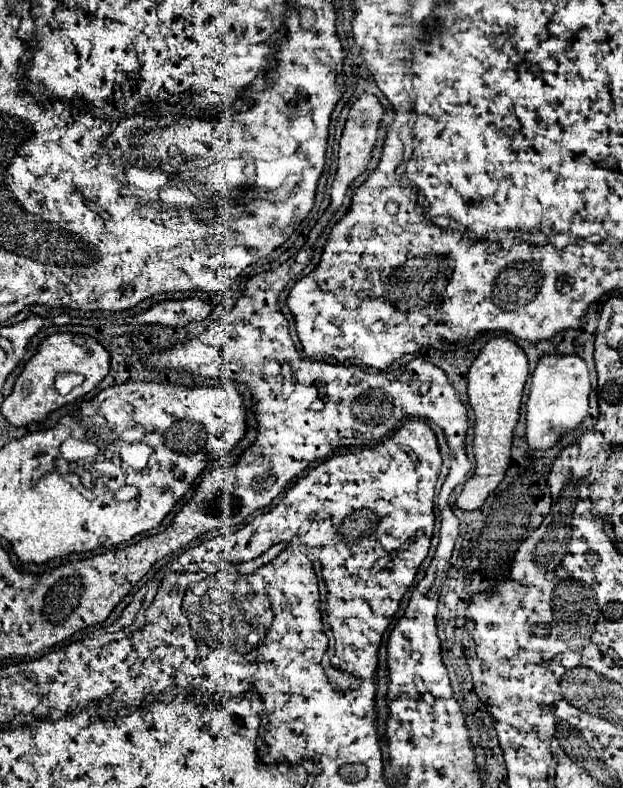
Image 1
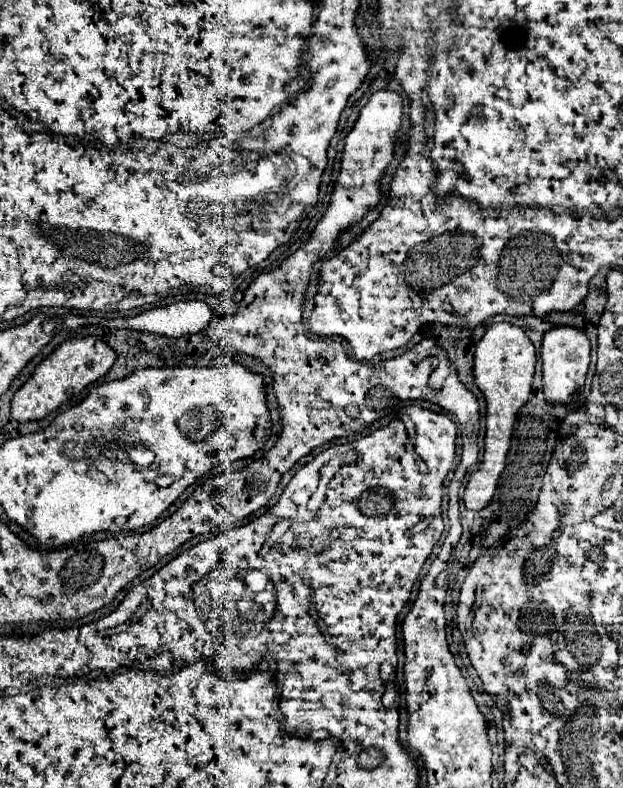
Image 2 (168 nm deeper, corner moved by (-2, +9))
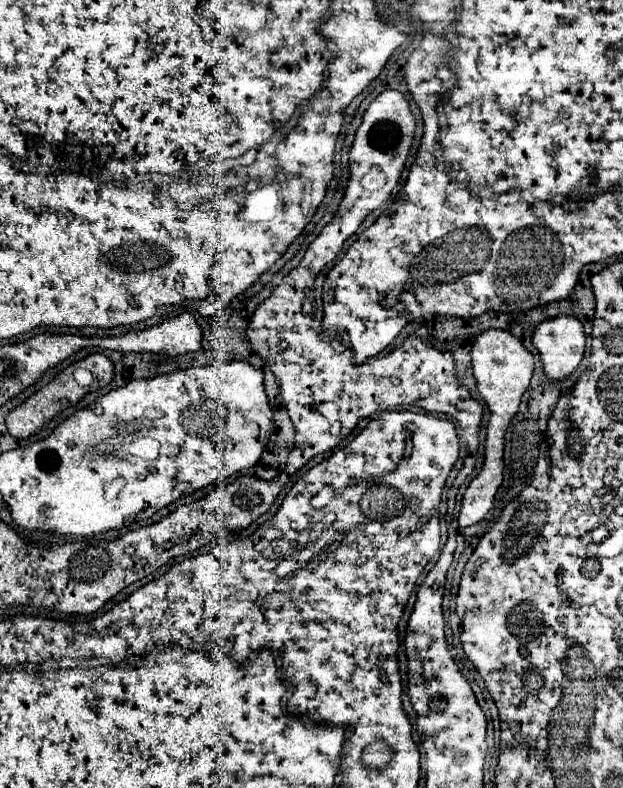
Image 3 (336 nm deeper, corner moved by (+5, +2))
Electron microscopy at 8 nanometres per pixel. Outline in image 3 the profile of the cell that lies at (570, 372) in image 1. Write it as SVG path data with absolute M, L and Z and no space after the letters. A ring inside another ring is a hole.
M556 316L544 320L532 336L534 346L540 352L540 360L548 380L566 380L582 362L586 346L584 326L574 316Z

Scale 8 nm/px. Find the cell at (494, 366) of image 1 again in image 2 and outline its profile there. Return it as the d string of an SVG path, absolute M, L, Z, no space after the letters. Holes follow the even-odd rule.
M511 323L491 325L487 333L481 337L481 341L477 343L473 373L475 373L475 383L487 401L487 433L485 433L483 463L479 471L471 473L463 497L465 507L471 511L481 511L493 499L499 477L505 469L505 459L511 445L511 433L513 433L517 413L531 395L531 379L535 373L535 363L537 363L537 355L533 343L529 341L529 337L521 327L515 327Z

